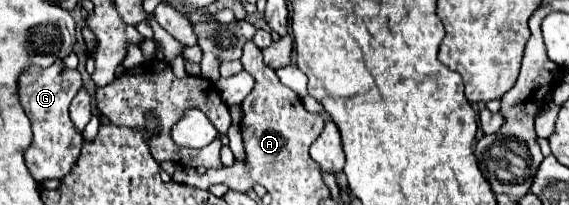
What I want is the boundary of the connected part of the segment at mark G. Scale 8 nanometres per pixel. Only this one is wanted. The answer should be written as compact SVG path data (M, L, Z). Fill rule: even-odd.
M62 61L40 69L30 67L22 73L20 79L20 103L32 123L34 131L34 143L28 147L24 159L30 175L42 183L46 179L62 179L66 173L70 173L72 165L76 163L80 149L82 149L82 135L74 131L74 125L70 123L68 107L78 89L82 87L82 77L76 69L68 69Z

